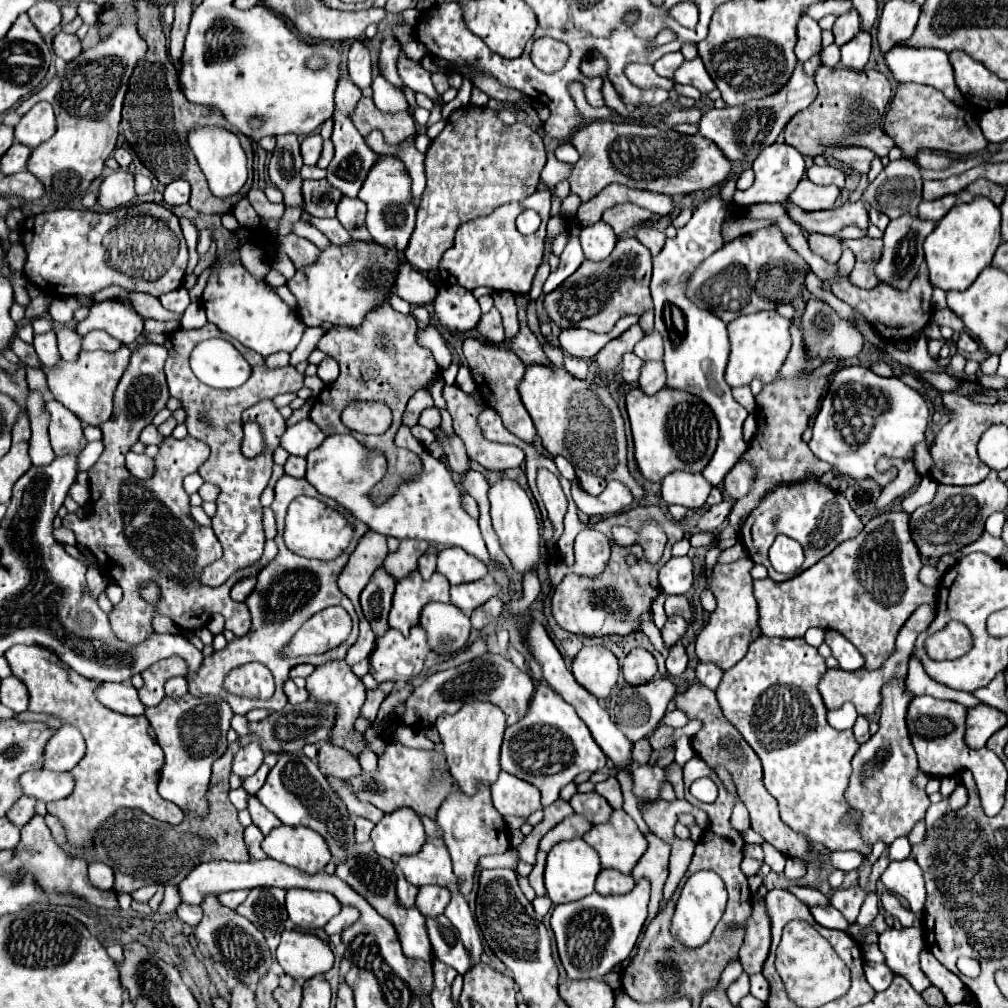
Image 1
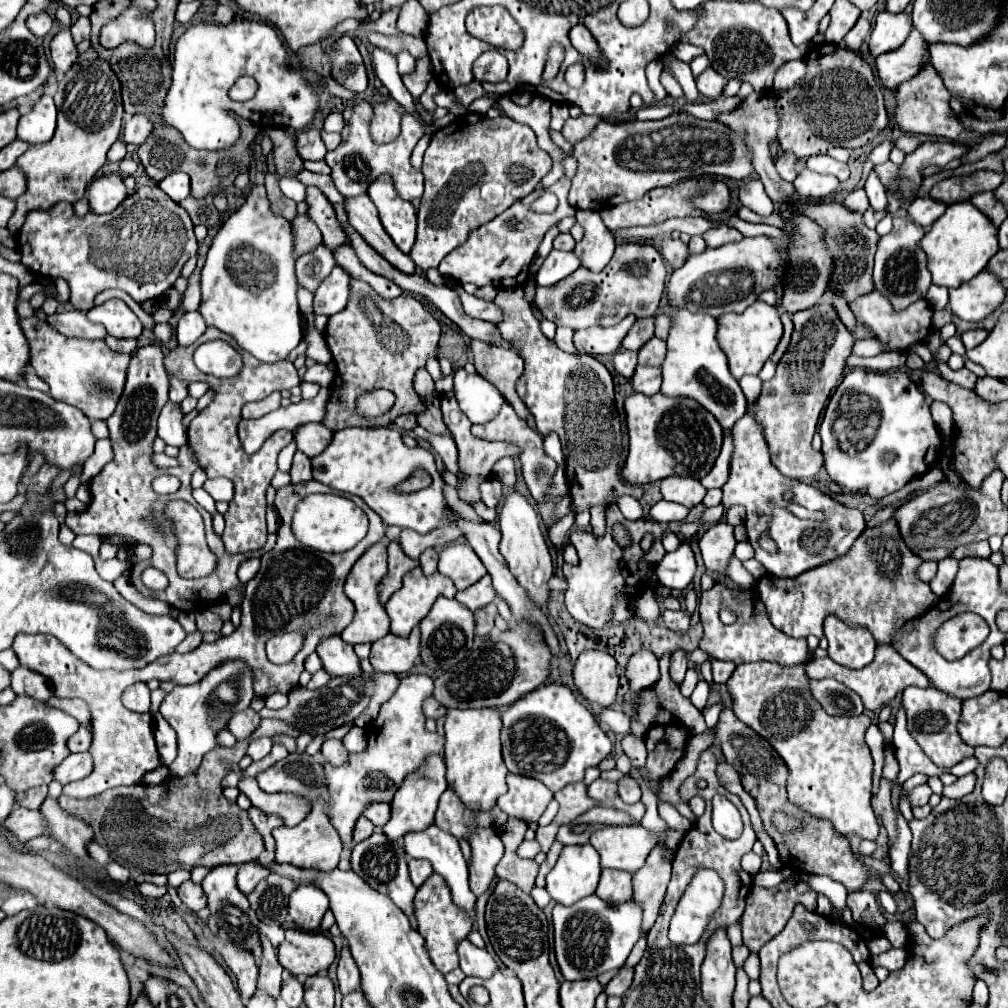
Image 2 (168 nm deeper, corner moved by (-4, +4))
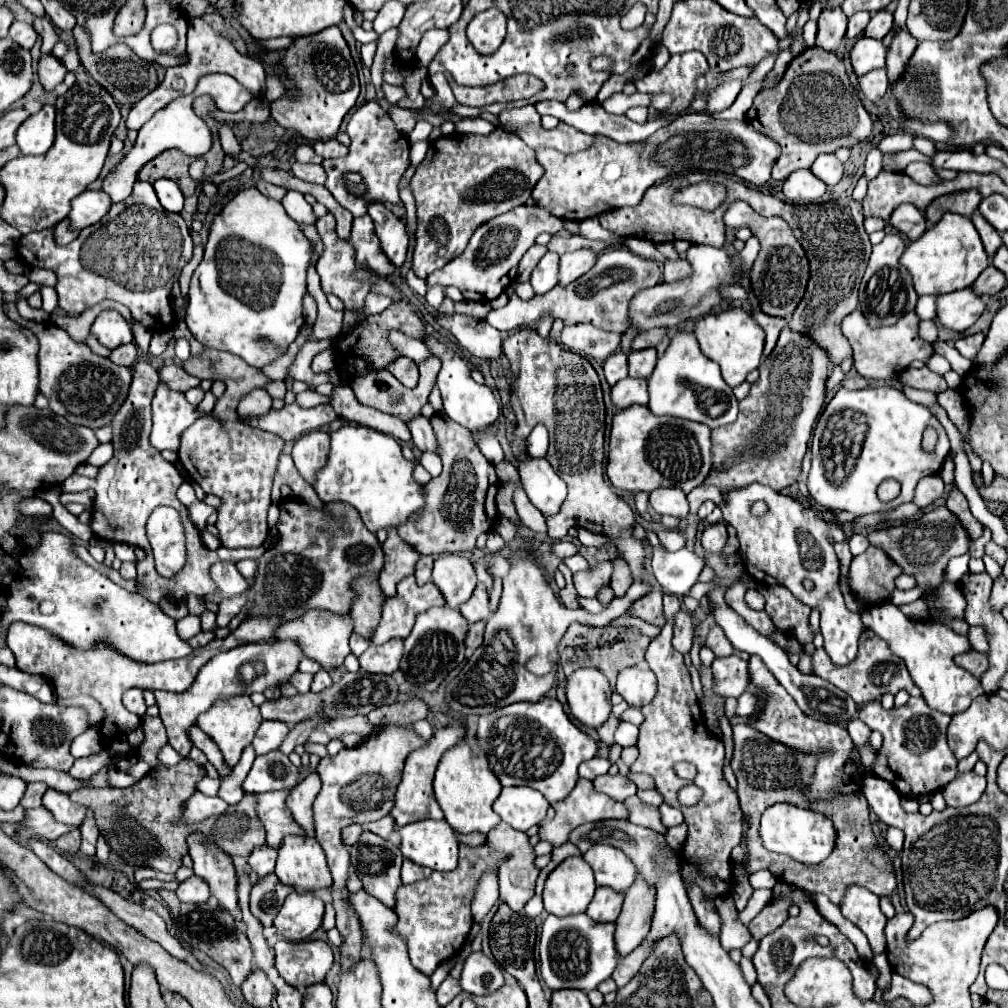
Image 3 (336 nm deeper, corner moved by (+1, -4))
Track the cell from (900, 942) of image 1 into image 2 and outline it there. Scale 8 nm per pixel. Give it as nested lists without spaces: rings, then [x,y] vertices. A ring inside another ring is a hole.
[[[890,948],[888,952],[872,958],[874,964],[886,966],[888,970],[898,970],[898,968],[902,968],[902,966],[906,964],[906,960],[908,960],[908,950],[904,950],[904,948]]]

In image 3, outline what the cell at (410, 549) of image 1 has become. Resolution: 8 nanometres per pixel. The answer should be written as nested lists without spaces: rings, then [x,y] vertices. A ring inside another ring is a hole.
[[[443,412],[435,414],[431,418],[431,424],[439,444],[437,454],[443,460],[443,472],[423,486],[423,512],[415,512],[415,516],[407,520],[407,524],[401,524],[397,532],[405,542],[415,546],[419,554],[435,556],[445,552],[471,552],[475,550],[477,538],[495,526],[495,494],[499,488],[499,478],[495,474],[495,466],[487,462],[487,458],[479,452],[467,428],[449,420]]]

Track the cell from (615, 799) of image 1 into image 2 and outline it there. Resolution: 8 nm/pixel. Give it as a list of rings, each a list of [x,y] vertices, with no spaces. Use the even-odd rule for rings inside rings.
[[[628,774],[622,776],[618,780],[618,796],[626,802],[626,804],[636,804],[640,800],[640,786],[636,784],[634,778],[630,778]]]

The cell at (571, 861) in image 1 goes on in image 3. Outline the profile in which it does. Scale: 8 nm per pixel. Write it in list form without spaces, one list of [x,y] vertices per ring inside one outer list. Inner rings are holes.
[[[571,856],[549,874],[542,897],[549,914],[571,916],[585,912],[593,894],[595,878],[591,866],[581,856]]]

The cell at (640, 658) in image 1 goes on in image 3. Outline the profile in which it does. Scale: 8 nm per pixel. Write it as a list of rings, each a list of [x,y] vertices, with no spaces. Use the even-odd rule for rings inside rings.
[[[646,661],[625,668],[617,676],[617,692],[627,700],[629,706],[645,706],[657,694],[657,678]]]

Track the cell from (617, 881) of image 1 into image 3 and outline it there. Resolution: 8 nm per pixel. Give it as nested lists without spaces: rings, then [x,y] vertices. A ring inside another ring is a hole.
[[[597,888],[595,898],[587,908],[587,916],[595,922],[615,922],[623,904],[623,894],[611,888]]]

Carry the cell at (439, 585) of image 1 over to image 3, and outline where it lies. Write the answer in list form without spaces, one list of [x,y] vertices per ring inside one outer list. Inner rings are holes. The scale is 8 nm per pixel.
[[[407,576],[399,582],[397,594],[393,598],[385,598],[381,620],[371,632],[371,642],[385,644],[391,638],[407,638],[415,624],[415,616],[433,606],[445,606],[445,598],[439,588],[433,582],[417,586],[415,576]]]

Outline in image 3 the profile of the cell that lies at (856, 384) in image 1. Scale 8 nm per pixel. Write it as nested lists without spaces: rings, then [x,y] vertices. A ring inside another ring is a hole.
[[[891,386],[863,388],[863,390],[841,388],[831,398],[831,402],[819,416],[817,426],[813,430],[811,470],[809,470],[809,478],[807,478],[807,490],[817,504],[821,504],[823,508],[827,508],[831,512],[851,512],[855,516],[873,514],[873,512],[889,512],[891,508],[897,508],[899,504],[911,502],[915,496],[915,486],[921,480],[921,476],[937,474],[941,470],[947,454],[949,454],[949,438],[947,438],[943,426],[939,424],[939,420],[935,416],[931,416],[931,412],[925,406],[907,400],[901,390],[891,388]],[[927,424],[935,424],[937,430],[941,432],[937,448],[931,454],[921,450],[921,436],[923,436],[923,430],[927,428]],[[887,478],[895,478],[901,482],[901,494],[895,500],[883,504],[877,498],[877,486]]]

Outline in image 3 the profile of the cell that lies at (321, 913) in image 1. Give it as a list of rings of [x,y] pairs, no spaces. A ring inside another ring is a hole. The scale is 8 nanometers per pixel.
[[[289,894],[279,908],[273,924],[277,932],[289,942],[309,938],[323,920],[323,900],[315,894]]]

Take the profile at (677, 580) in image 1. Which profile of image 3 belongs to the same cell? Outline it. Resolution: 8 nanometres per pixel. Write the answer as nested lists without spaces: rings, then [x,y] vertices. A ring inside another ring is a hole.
[[[645,530],[645,532],[647,532],[645,540],[653,546],[651,568],[657,582],[661,584],[665,594],[673,594],[681,598],[697,582],[701,570],[705,568],[705,560],[687,548],[681,548],[677,552],[665,552],[661,550],[655,532],[653,530]]]

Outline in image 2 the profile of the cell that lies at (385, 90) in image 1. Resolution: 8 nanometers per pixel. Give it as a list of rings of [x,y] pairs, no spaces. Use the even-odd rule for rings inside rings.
[[[356,96],[354,100],[350,100],[346,104],[346,108],[342,110],[344,116],[344,130],[342,130],[342,144],[334,150],[326,154],[326,164],[332,168],[332,180],[338,188],[338,192],[344,198],[350,196],[360,196],[366,194],[368,186],[380,176],[380,174],[392,174],[394,184],[396,184],[396,192],[404,198],[404,200],[416,200],[422,196],[424,192],[424,176],[420,170],[416,170],[410,162],[412,150],[416,146],[416,142],[424,136],[424,122],[416,116],[412,116],[410,112],[405,112],[401,121],[400,138],[386,144],[386,146],[376,146],[368,134],[368,122],[372,118],[372,106]]]

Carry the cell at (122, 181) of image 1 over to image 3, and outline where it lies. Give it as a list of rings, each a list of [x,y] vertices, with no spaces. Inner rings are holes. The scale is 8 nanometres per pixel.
[[[85,190],[71,202],[71,212],[67,216],[71,220],[71,230],[83,230],[99,222],[109,208],[111,208],[111,200],[103,190],[97,192]]]

